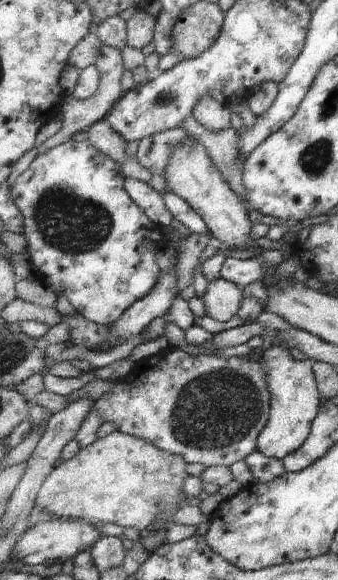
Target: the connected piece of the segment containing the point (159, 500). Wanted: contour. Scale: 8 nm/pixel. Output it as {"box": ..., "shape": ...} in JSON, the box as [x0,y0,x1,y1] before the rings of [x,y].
{"box":[35,429,188,532],"shape":[[[119,429],[114,430],[111,434],[107,435],[104,438],[98,439],[93,445],[83,448],[77,457],[74,457],[72,460],[61,461],[58,467],[49,474],[49,477],[44,481],[43,487],[38,493],[38,498],[35,500],[35,507],[38,510],[45,511],[52,516],[49,521],[52,520],[70,520],[70,519],[86,519],[91,522],[103,522],[104,524],[118,524],[124,528],[133,528],[142,532],[146,530],[152,524],[152,521],[156,518],[156,515],[160,517],[166,517],[172,513],[178,503],[184,500],[186,493],[184,493],[184,479],[188,477],[186,473],[186,460],[183,459],[183,456],[175,455],[174,453],[165,451],[163,448],[157,447],[155,444],[149,443],[146,439],[141,439],[135,437],[134,435],[128,434],[127,432],[122,432]]]}

